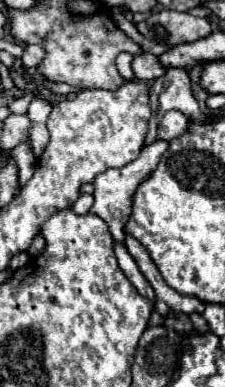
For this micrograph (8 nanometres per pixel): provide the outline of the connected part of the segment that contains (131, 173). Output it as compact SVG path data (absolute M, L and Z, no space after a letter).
M155 141L149 147L143 147L141 153L137 155L137 159L133 159L131 163L127 163L127 165L123 165L119 169L107 169L105 173L99 173L95 177L95 181L93 181L95 203L89 209L89 213L99 215L109 225L109 231L111 231L115 241L123 243L123 239L125 239L124 227L132 211L131 195L137 189L137 185L141 183L141 179L145 179L145 175L149 175L149 171L153 171L157 167L157 163L159 163L163 151L167 149L167 145L169 143L165 143L165 141Z

